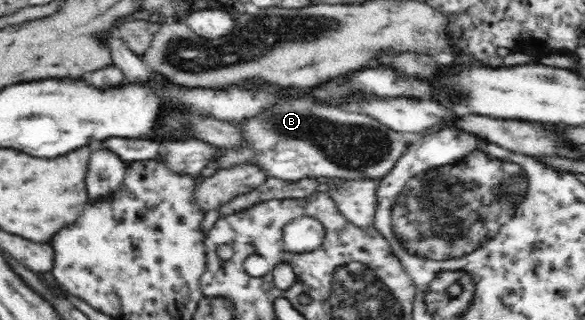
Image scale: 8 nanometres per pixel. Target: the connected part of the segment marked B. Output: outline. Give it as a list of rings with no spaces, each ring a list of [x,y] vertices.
[[[284,95],[282,100],[273,108],[269,108],[263,114],[257,114],[257,118],[249,118],[237,127],[243,128],[243,136],[247,138],[247,142],[243,142],[245,146],[251,146],[249,150],[227,150],[227,148],[217,148],[219,158],[211,160],[203,170],[203,177],[213,176],[215,170],[229,168],[237,164],[245,164],[245,162],[253,162],[259,164],[267,176],[281,179],[282,181],[297,182],[303,178],[372,178],[373,180],[381,180],[389,174],[389,170],[397,164],[397,160],[401,155],[405,154],[405,150],[414,138],[412,136],[403,136],[400,132],[395,132],[381,121],[355,112],[345,107],[335,107],[333,104],[321,103],[315,96],[291,96]]]

